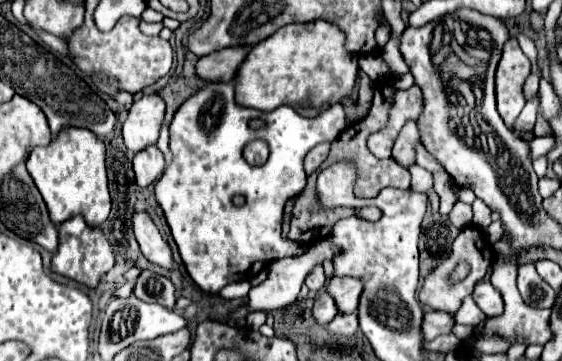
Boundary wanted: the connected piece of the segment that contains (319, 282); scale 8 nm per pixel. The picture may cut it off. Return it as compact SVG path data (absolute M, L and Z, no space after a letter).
M319 266L319 268L315 268L315 272L311 272L311 274L307 276L305 284L307 284L307 288L309 288L309 290L313 290L313 292L323 290L323 288L325 288L325 284L327 284L327 278L325 278L325 274L323 274L323 268L321 268L321 266Z

